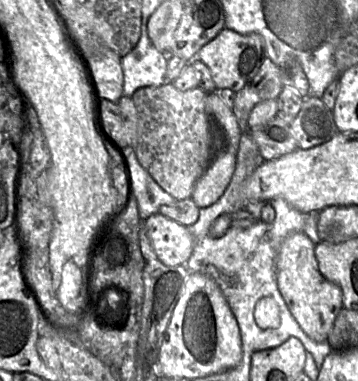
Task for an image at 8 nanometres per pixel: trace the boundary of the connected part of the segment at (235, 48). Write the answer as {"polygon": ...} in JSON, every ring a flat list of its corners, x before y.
{"polygon":[[224,27,218,35,206,43,196,56,210,70,217,89,241,90,258,72,264,58,263,40,257,33,240,34]]}

